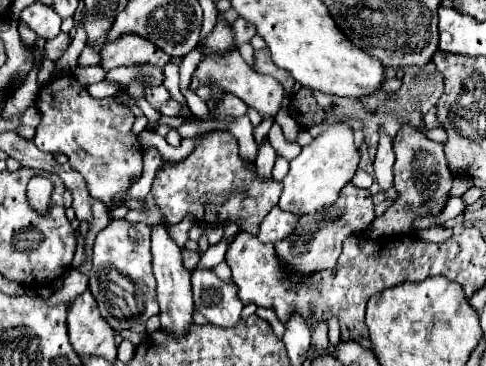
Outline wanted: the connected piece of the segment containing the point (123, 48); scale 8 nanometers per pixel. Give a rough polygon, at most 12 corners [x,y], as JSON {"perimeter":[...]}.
{"perimeter":[[136,36],[118,38],[100,50],[106,72],[132,62],[164,66],[168,54]]}

